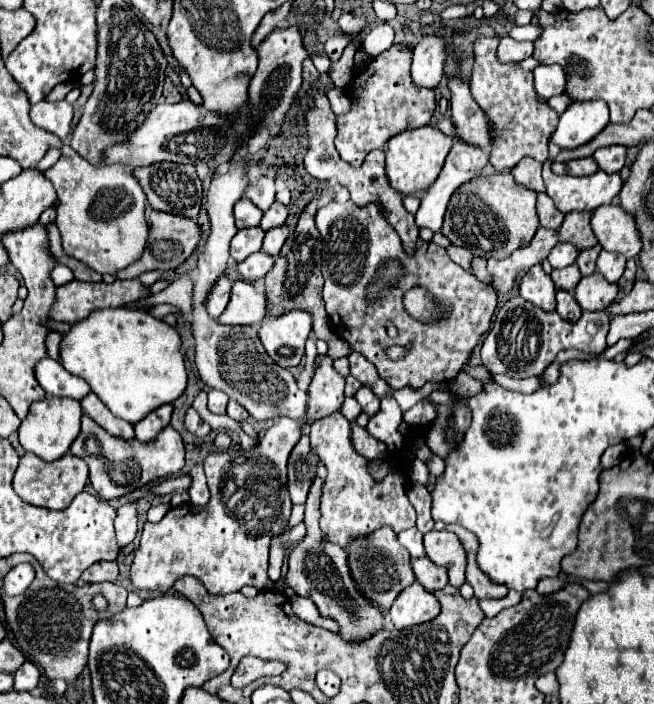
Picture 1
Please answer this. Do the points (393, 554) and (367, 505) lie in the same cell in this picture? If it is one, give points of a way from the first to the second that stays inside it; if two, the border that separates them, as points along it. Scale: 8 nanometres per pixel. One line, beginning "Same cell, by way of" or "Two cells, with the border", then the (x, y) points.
Two cells, with the border (346, 549), (357, 538), (369, 537), (375, 530), (380, 530), (387, 526), (390, 526), (398, 535)

